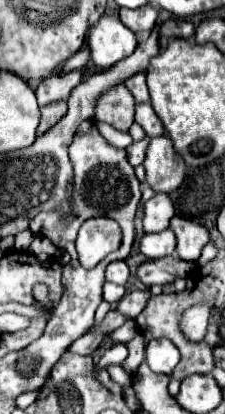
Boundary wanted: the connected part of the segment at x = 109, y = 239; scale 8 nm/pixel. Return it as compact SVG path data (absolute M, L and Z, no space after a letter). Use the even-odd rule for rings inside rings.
M107 216L87 219L77 235L77 253L83 267L95 267L105 255L117 251L122 233L116 221Z

